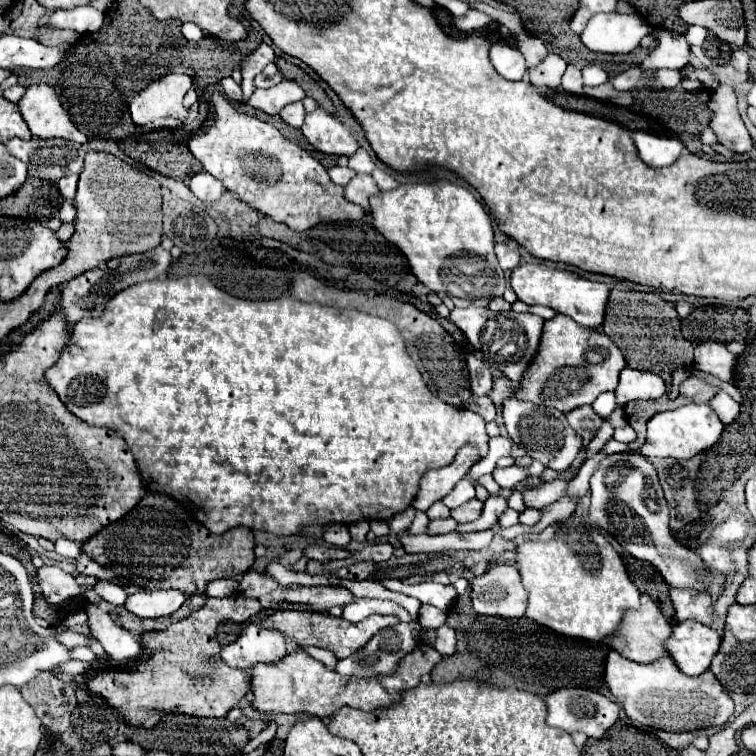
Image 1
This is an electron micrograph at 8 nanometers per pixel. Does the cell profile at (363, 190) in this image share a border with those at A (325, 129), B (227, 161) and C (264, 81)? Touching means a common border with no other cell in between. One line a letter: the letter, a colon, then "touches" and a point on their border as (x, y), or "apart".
A: apart
B: touches (352, 201)
C: apart

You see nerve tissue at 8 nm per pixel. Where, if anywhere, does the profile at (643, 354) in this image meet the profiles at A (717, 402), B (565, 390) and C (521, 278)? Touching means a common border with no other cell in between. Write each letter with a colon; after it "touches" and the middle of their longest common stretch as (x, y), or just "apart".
A: apart
B: touches (615, 344)
C: touches (605, 308)

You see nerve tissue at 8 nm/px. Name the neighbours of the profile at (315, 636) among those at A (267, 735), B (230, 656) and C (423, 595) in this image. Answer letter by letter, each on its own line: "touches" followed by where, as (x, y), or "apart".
A: apart
B: touches (280, 631)
C: apart

